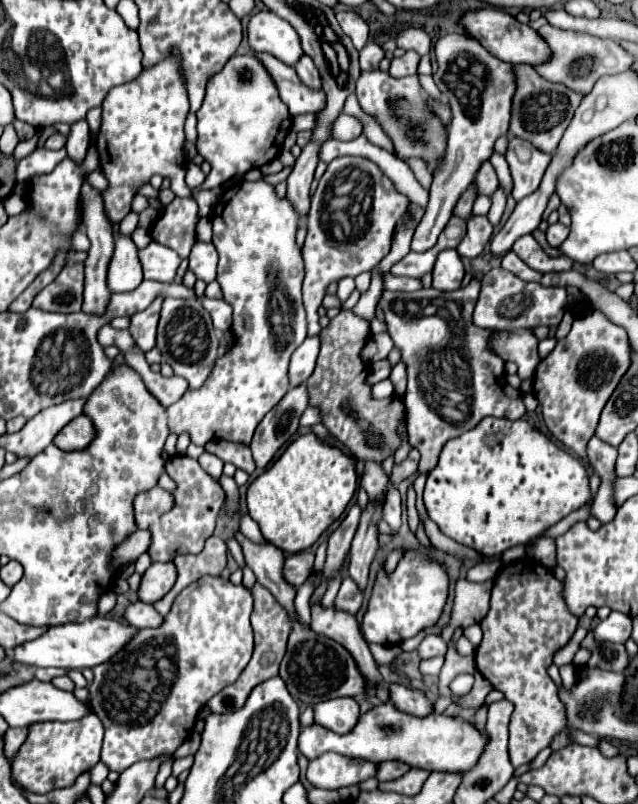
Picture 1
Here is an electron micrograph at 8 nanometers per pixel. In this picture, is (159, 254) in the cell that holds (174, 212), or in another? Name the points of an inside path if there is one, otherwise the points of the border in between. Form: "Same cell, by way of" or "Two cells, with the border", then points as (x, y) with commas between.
Two cells, with the border (153, 241), (166, 245), (169, 249), (174, 249), (182, 260)

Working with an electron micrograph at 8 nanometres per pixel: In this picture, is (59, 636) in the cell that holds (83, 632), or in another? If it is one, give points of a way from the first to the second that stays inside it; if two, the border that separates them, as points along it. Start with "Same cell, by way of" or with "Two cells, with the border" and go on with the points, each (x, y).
Same cell, by way of (71, 634)

